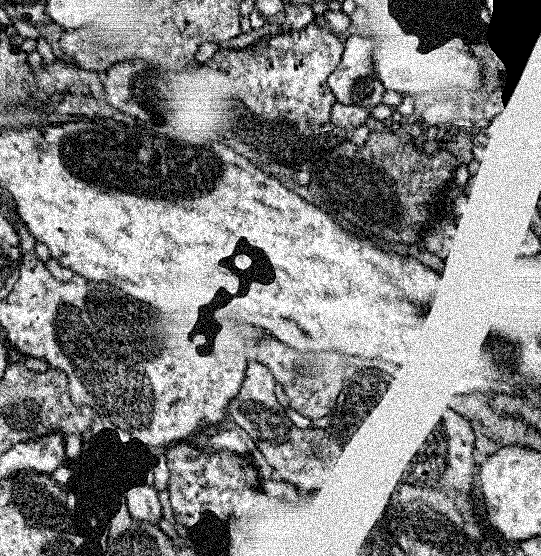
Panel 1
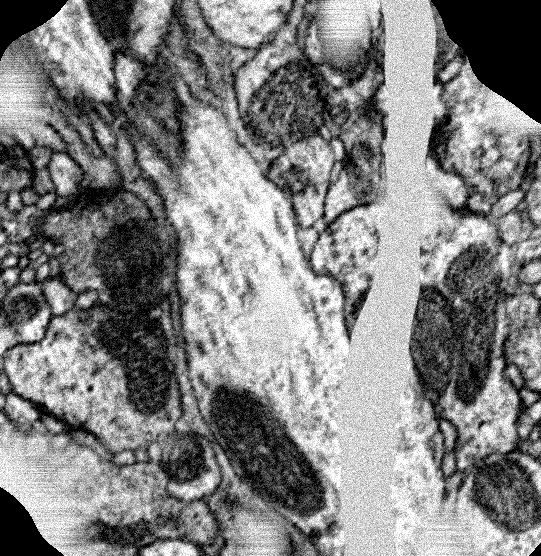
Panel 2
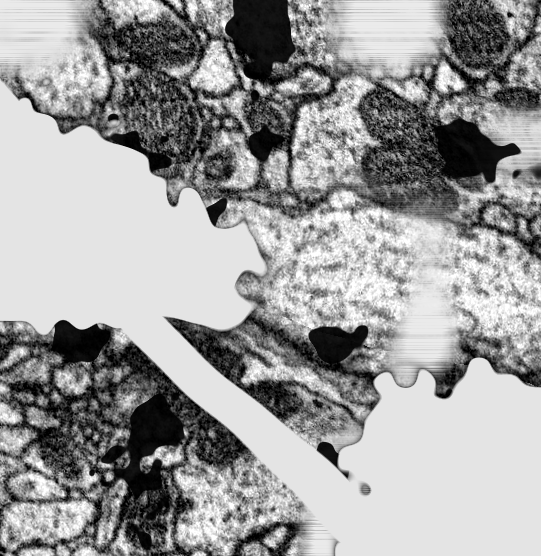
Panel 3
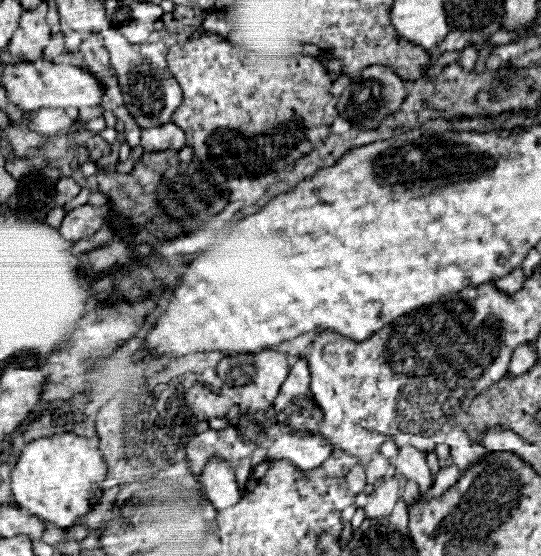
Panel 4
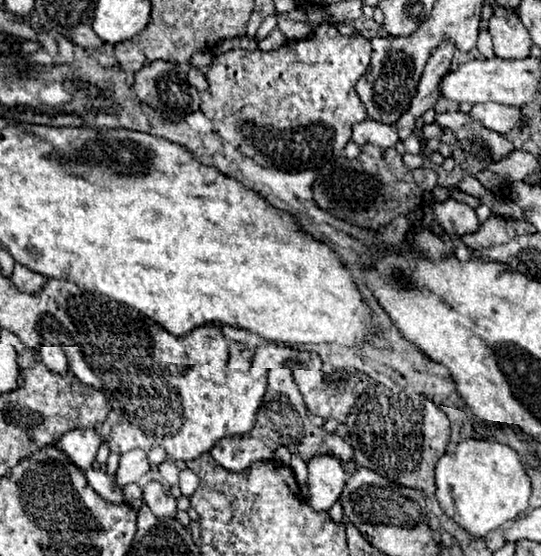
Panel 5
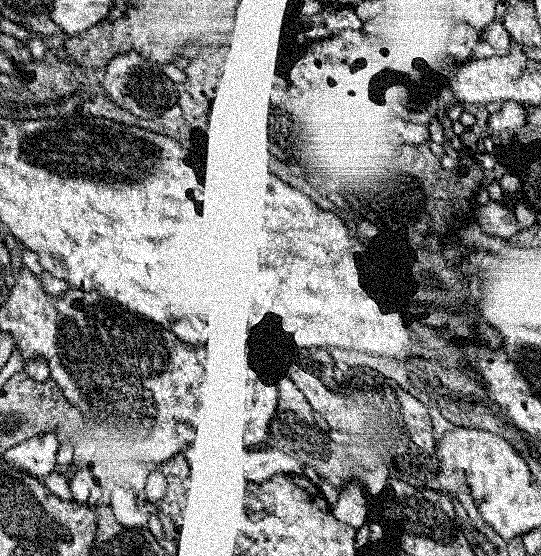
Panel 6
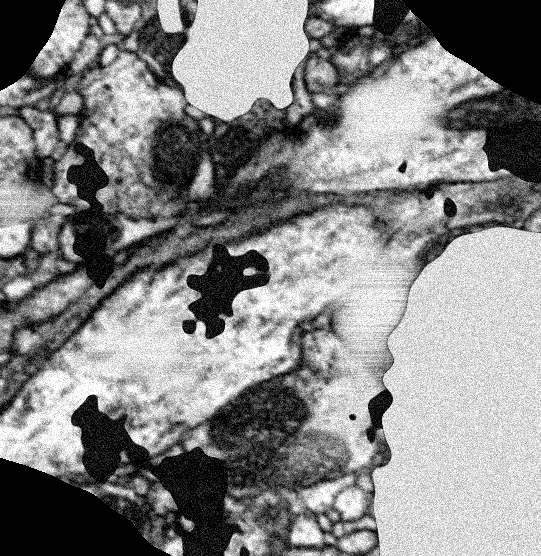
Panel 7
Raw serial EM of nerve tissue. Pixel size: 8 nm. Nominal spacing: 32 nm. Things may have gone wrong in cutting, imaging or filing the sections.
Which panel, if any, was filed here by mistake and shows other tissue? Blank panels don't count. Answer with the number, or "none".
none

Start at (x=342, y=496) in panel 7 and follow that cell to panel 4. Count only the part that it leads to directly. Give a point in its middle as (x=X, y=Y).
(x=411, y=463)

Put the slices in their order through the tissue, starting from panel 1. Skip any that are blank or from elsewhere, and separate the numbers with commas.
1, 2, 6, 4, 5, 3, 7

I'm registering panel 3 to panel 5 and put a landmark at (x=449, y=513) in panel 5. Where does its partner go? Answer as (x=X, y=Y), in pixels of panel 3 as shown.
(x=92, y=44)

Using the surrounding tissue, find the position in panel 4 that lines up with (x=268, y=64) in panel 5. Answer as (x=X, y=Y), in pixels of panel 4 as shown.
(x=269, y=69)

